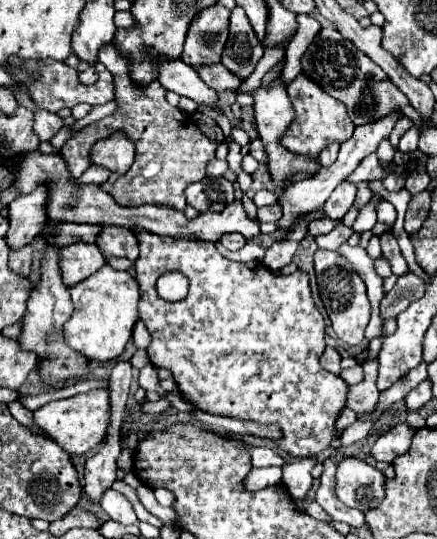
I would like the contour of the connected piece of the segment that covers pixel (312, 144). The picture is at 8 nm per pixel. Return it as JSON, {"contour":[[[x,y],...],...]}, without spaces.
{"contour":[[[297,75],[289,83],[287,93],[289,93],[293,109],[295,109],[295,121],[291,121],[291,125],[287,127],[287,133],[283,135],[283,147],[287,151],[291,151],[295,155],[307,155],[307,157],[317,159],[319,153],[327,145],[343,143],[343,141],[351,139],[355,125],[347,117],[345,105],[341,101],[335,101],[331,95],[323,93],[323,89],[319,85],[315,85],[311,79],[307,79],[305,75]]]}

